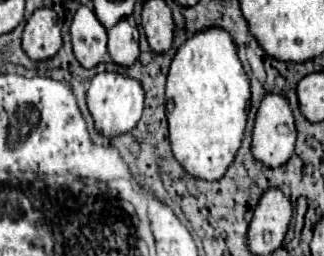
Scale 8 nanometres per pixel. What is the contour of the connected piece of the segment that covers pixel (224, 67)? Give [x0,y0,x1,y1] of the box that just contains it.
[167,30,251,180]

